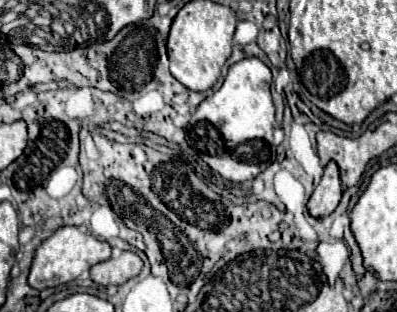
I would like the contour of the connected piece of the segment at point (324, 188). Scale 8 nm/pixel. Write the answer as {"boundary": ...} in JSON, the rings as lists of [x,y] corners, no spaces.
{"boundary":[[[329,162],[325,166],[325,174],[321,182],[315,186],[315,192],[309,198],[309,214],[315,218],[329,216],[341,200],[341,180],[339,180],[339,168],[335,162]]]}

